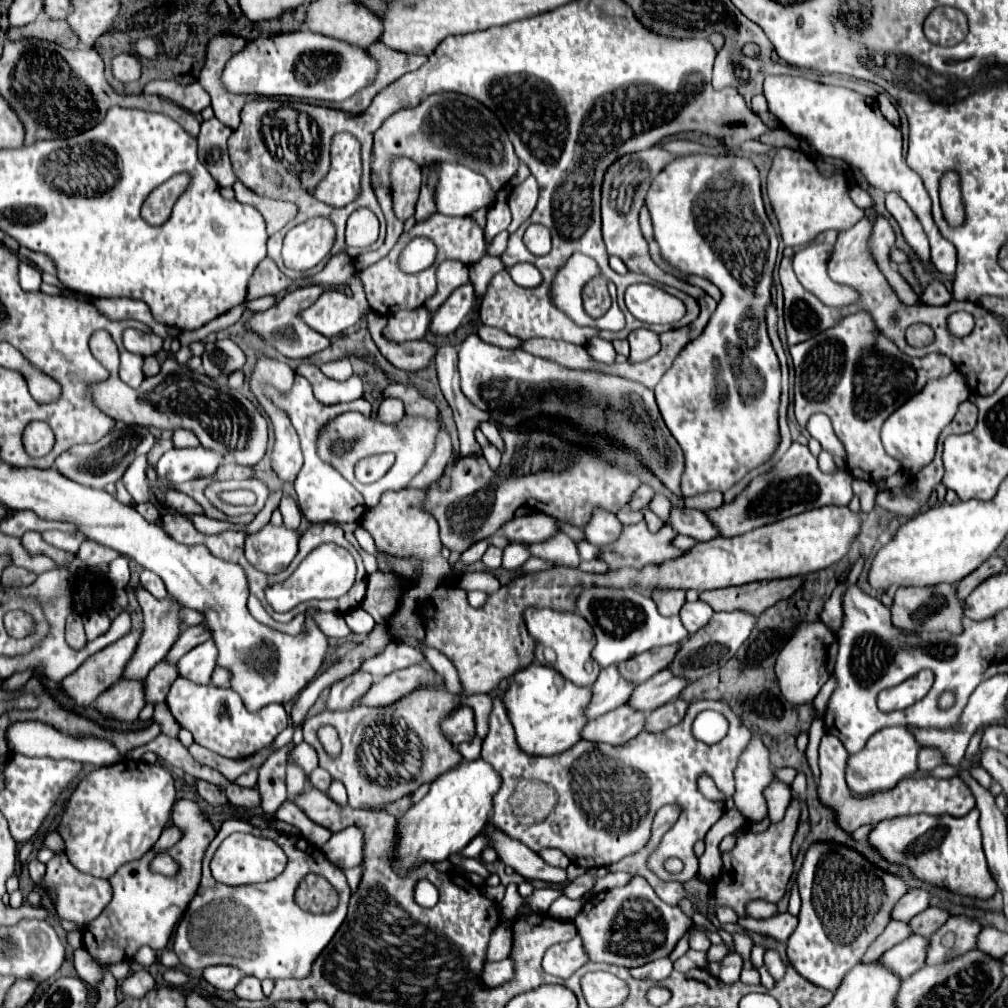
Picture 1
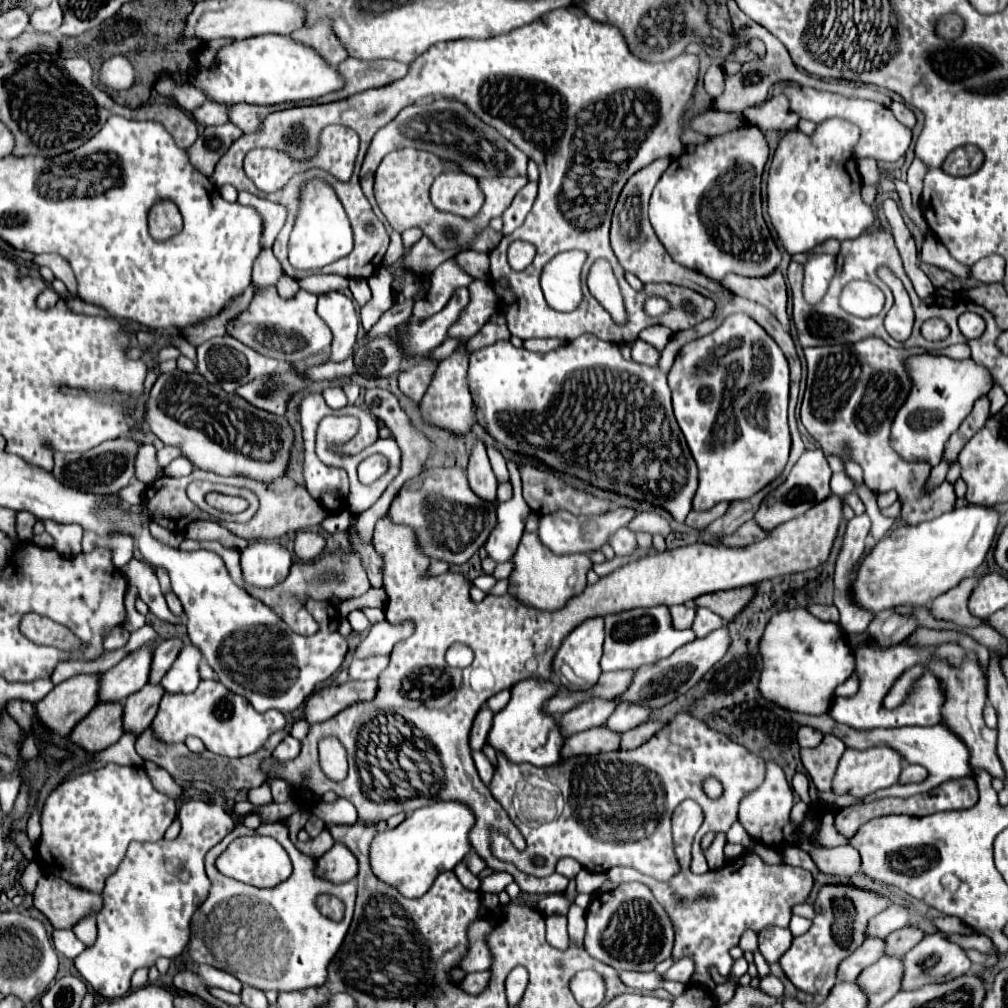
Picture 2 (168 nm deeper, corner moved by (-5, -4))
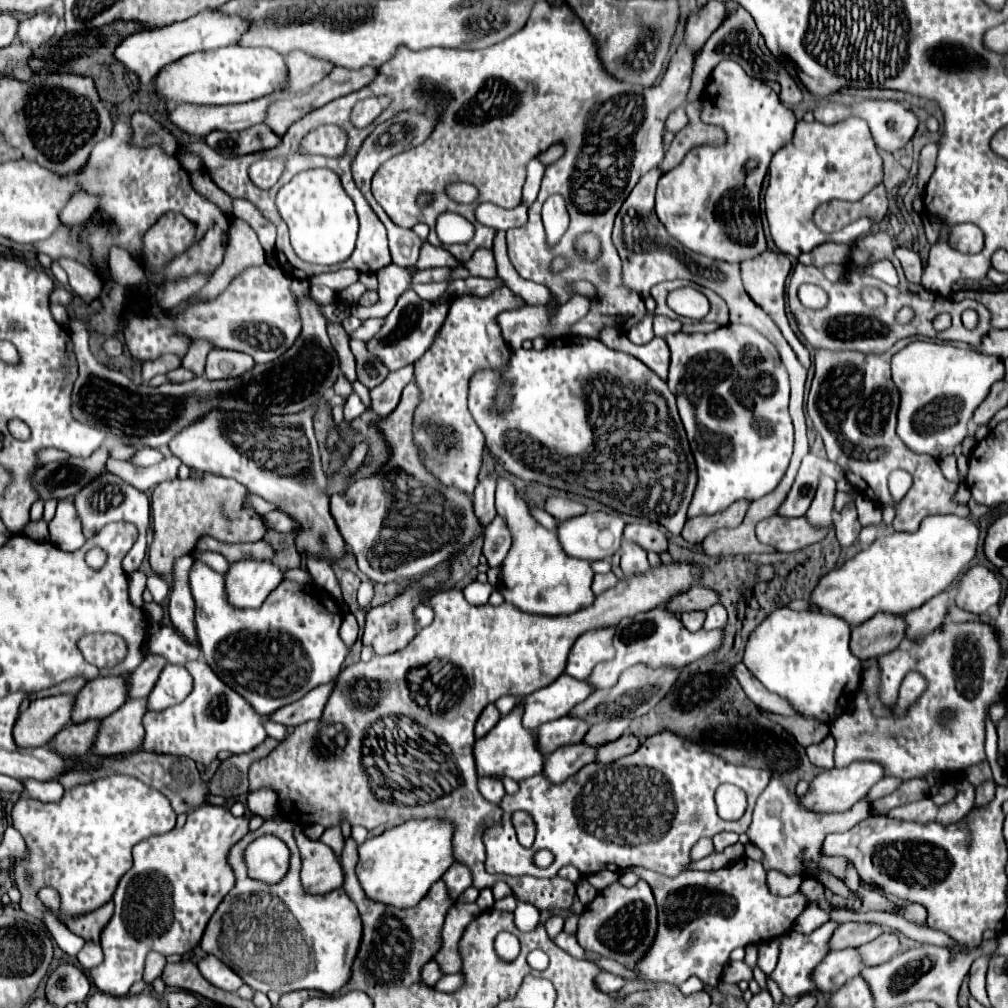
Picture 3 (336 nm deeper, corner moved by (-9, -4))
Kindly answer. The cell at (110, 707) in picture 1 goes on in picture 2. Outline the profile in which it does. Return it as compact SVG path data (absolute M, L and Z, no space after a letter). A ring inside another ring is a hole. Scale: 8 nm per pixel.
M100 702L82 722L78 722L70 738L90 752L106 750L108 746L116 744L124 734L122 714L122 702Z

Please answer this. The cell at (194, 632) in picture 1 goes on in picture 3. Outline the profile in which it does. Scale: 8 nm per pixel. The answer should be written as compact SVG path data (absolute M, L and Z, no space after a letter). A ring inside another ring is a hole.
M148 654L144 658L144 662L130 674L130 698L128 700L146 698L150 694L150 690L154 688L164 666L166 666L166 658Z

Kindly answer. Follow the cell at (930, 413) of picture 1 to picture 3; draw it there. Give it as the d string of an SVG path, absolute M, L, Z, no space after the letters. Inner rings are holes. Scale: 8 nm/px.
M912 342L892 358L892 378L900 390L898 436L918 454L944 458L968 434L968 422L990 386L1004 376L1004 362L998 356L986 356L970 348L950 344Z

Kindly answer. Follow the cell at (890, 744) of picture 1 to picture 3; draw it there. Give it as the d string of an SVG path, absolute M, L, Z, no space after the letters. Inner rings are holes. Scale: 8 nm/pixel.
M854 762L848 768L832 768L832 770L824 770L822 774L818 774L812 782L808 792L798 798L800 806L804 806L810 812L846 812L850 810L858 800L862 800L866 796L866 792L880 780L884 778L884 770L880 764L876 762Z

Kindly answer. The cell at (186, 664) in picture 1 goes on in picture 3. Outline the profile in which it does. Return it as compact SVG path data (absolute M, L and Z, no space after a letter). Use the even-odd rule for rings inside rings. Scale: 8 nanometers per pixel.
M166 664L158 676L156 686L148 694L146 706L148 710L166 710L170 706L180 704L192 690L192 678L182 666Z

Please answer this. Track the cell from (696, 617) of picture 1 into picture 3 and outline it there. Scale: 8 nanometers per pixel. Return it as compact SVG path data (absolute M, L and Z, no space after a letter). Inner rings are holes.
M722 604L718 606L710 606L710 610L706 610L706 622L704 628L706 630L714 630L714 628L722 628L726 624L726 608Z

